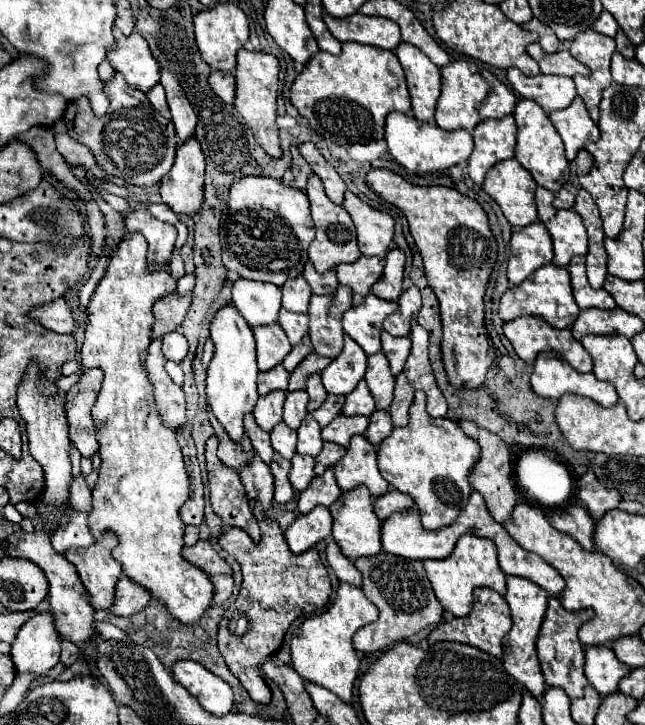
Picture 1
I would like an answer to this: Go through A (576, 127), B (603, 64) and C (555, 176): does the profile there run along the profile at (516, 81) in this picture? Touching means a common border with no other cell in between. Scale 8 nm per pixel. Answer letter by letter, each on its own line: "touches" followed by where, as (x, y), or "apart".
A: touches (563, 108)
B: touches (574, 86)
C: touches (535, 102)

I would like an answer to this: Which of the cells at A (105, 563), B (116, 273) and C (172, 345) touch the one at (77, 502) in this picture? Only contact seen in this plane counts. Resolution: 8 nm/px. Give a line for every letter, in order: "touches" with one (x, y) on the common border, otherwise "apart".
A: apart
B: touches (92, 502)
C: apart

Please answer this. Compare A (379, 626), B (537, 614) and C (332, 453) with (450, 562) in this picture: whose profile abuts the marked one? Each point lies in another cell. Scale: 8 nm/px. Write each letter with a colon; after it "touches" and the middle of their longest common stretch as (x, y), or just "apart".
A: touches (431, 587)
B: touches (506, 585)
C: apart

